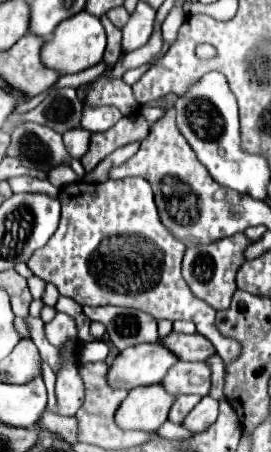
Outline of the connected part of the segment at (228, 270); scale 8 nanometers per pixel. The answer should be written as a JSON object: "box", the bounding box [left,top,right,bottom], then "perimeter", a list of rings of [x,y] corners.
{"box":[183,232,253,310],"perimeter":[[[243,232],[235,234],[235,236],[227,236],[223,240],[215,240],[211,244],[203,244],[203,246],[191,246],[185,252],[183,258],[183,278],[189,284],[191,292],[195,296],[199,296],[201,300],[205,300],[209,306],[213,306],[215,310],[225,310],[231,304],[231,296],[237,290],[235,284],[235,276],[239,266],[243,266],[245,258],[245,250],[253,244],[253,240],[249,240]]]}

